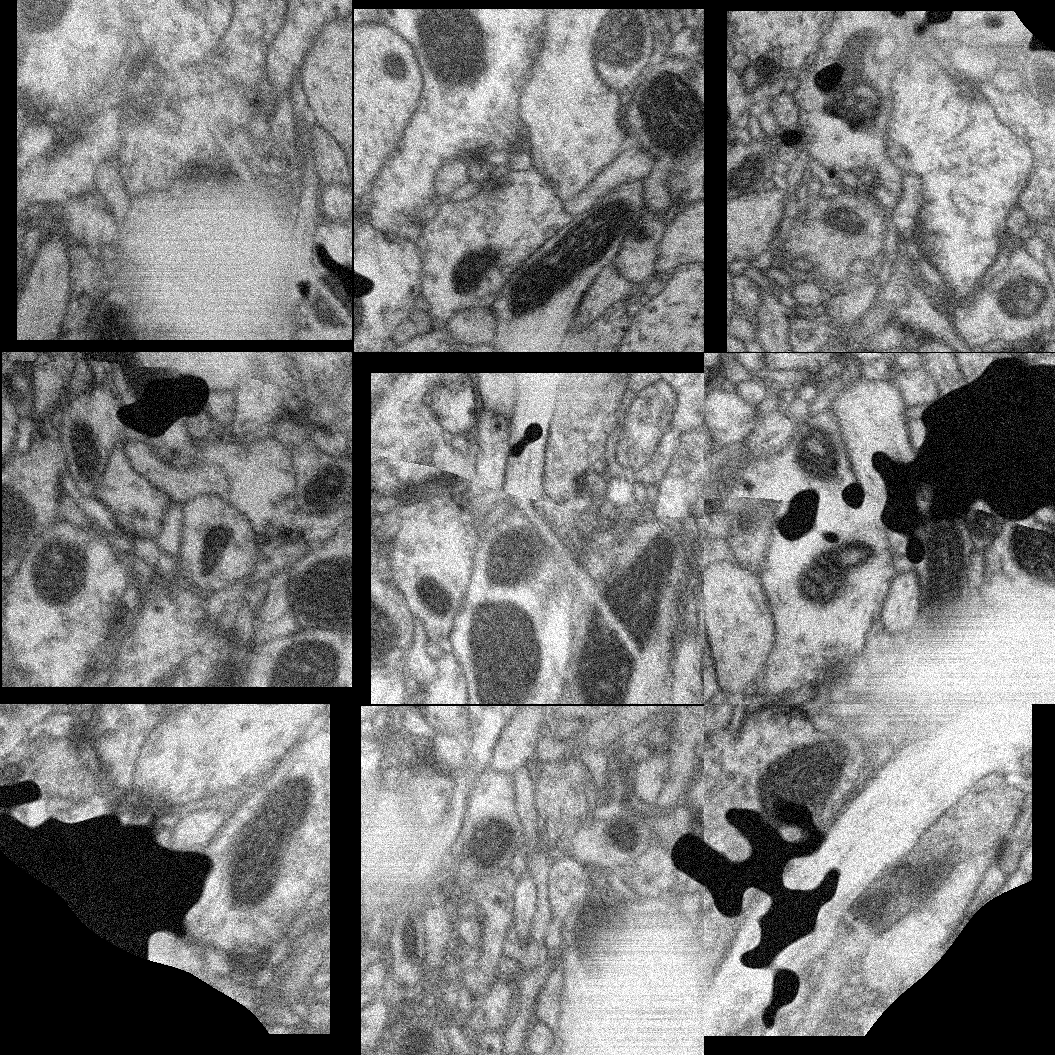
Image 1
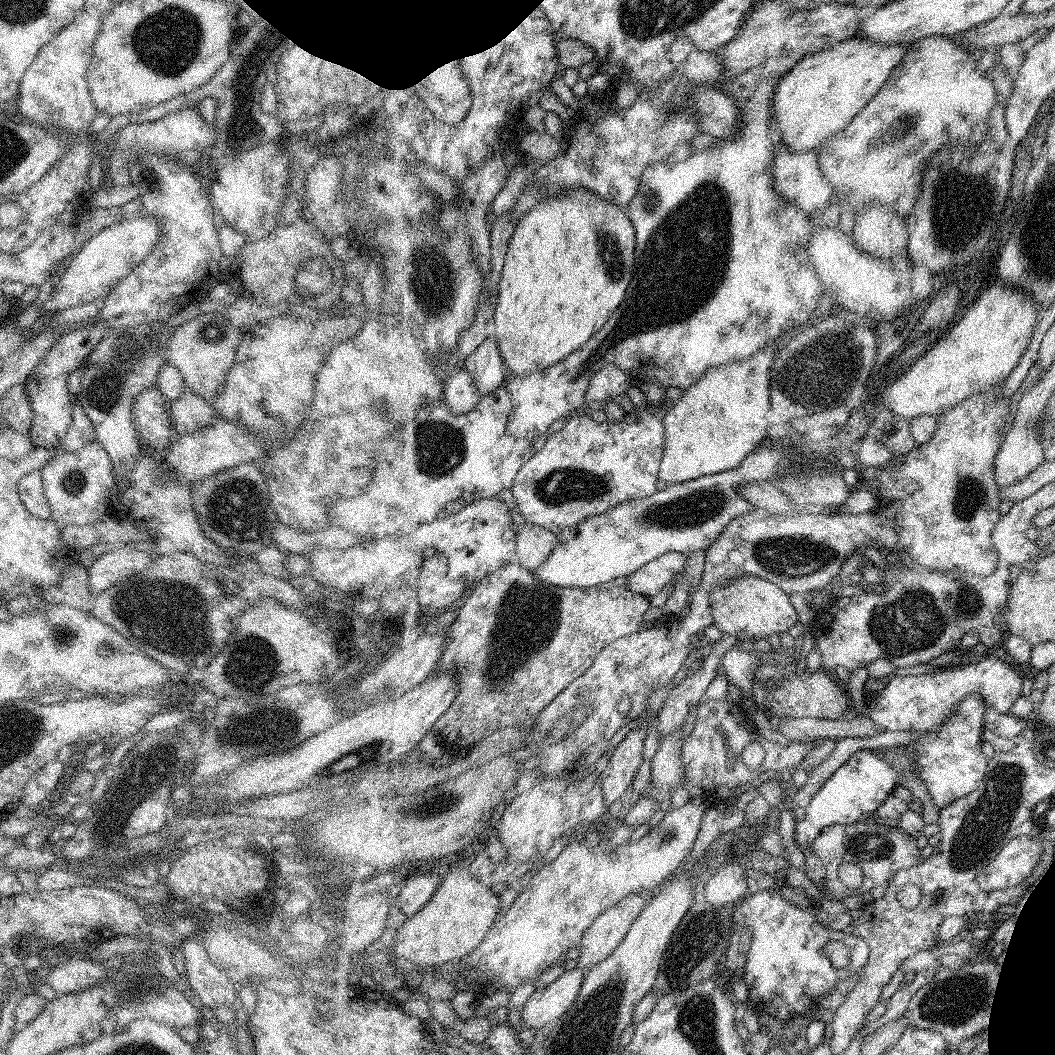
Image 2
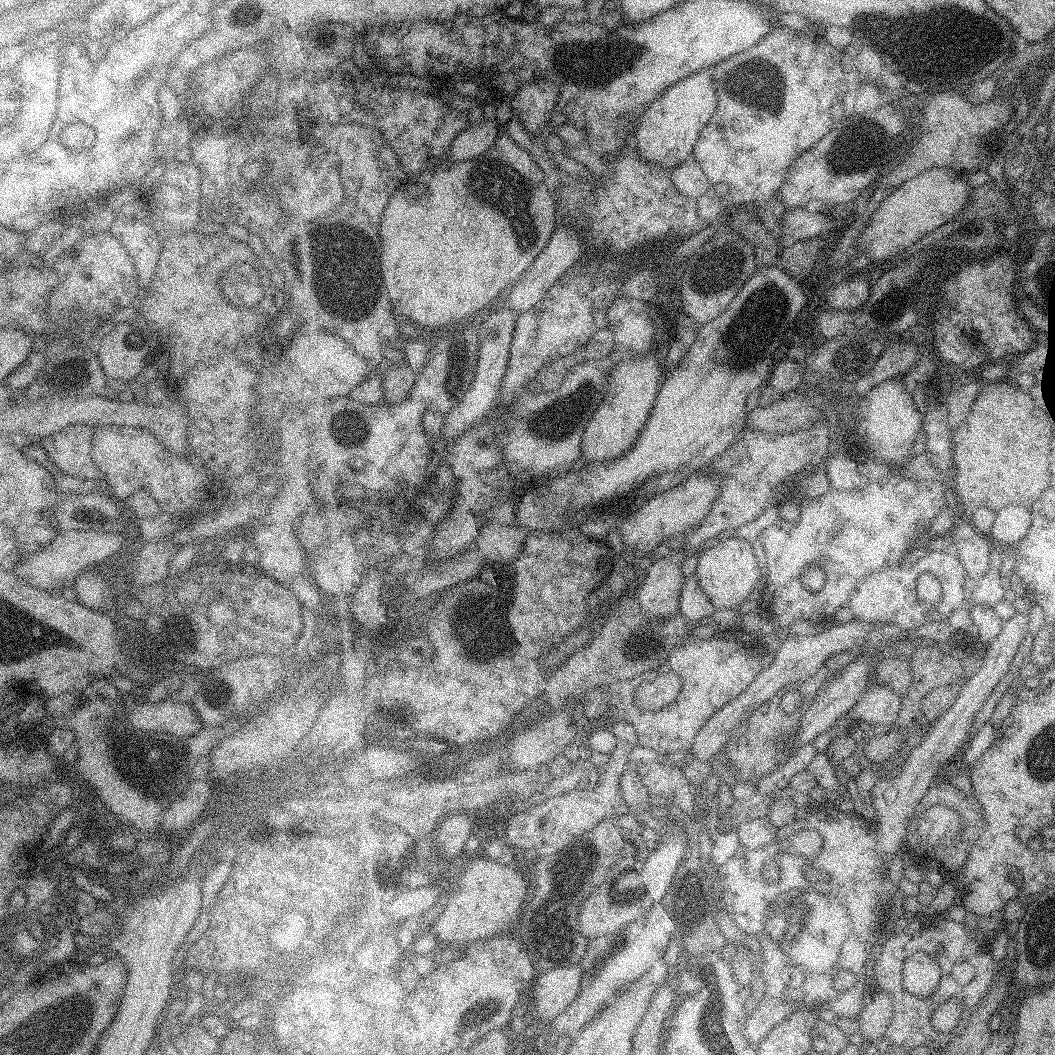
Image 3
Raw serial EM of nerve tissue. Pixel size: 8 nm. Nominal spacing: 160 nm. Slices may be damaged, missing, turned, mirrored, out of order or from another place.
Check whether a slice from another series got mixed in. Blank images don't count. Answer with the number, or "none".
none

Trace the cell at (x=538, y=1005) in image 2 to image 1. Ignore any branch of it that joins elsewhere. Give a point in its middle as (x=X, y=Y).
(x=902, y=613)

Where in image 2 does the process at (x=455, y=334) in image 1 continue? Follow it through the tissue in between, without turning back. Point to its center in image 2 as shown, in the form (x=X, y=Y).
(x=535, y=547)

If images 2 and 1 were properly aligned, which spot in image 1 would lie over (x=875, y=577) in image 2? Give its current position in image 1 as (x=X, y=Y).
(x=810, y=106)

